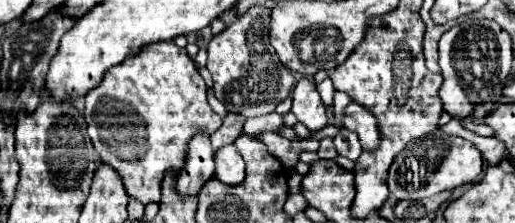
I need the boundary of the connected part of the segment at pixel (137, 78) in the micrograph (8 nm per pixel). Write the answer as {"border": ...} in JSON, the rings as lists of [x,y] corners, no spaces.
{"border":[[[173,42],[141,48],[121,64],[111,66],[101,84],[85,94],[83,116],[101,162],[113,166],[129,192],[143,204],[159,202],[159,184],[167,168],[181,170],[187,142],[197,130],[215,132],[221,124],[207,102],[207,86],[195,62]]]}

